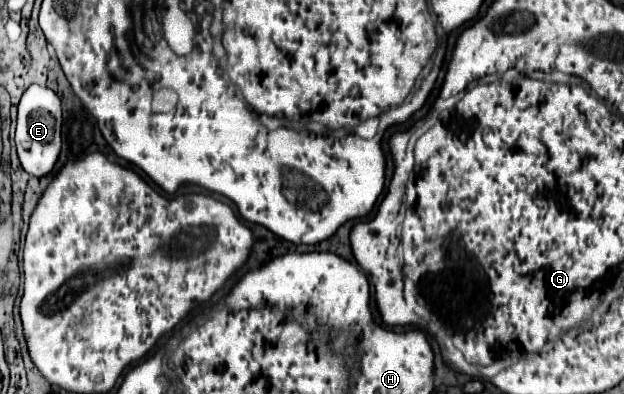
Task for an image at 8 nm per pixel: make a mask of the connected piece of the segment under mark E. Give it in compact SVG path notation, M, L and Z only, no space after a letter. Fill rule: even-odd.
M30 85L18 103L18 127L16 127L18 157L28 175L46 177L52 173L62 149L60 131L62 131L62 107L58 95L48 87Z

